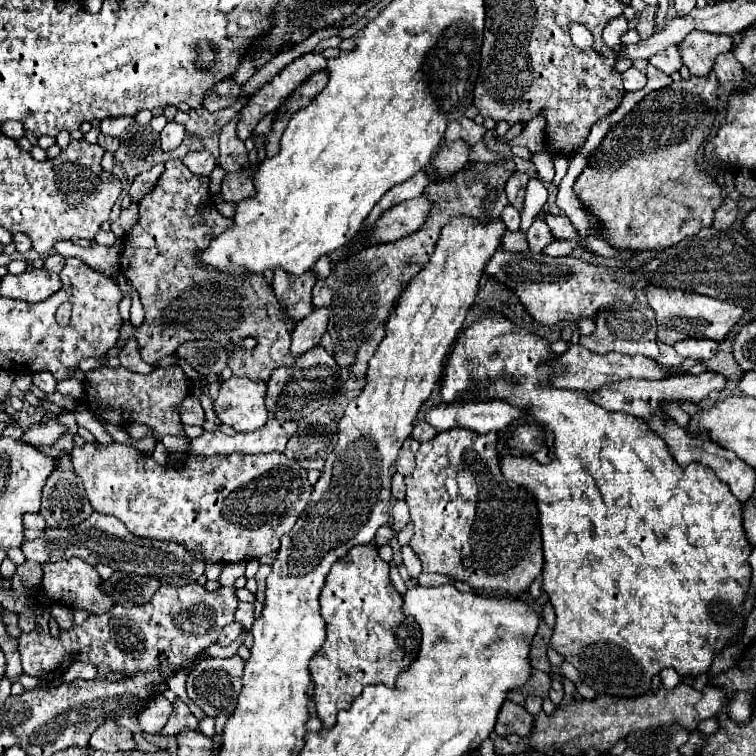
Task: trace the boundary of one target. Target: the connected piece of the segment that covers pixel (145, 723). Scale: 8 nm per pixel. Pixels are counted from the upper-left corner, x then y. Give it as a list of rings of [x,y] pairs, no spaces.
[[[162,695],[154,697],[154,699],[148,703],[148,707],[138,713],[140,729],[142,729],[144,733],[160,733],[160,729],[162,729],[162,727],[166,725],[166,721],[168,721],[172,709],[174,709],[174,705],[172,705],[166,697],[162,697]]]

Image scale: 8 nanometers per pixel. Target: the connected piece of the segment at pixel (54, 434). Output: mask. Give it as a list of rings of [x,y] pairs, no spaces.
[[[50,417],[46,423],[36,423],[30,427],[28,433],[24,433],[24,441],[32,443],[36,447],[40,445],[52,445],[66,433],[66,427],[58,421],[58,417]]]

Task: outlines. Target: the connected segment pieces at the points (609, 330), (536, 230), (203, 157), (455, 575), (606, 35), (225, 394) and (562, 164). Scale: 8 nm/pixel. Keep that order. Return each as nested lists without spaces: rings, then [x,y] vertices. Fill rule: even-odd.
[[[616,301],[616,303],[612,303],[612,307],[602,307],[602,311],[600,311],[600,315],[596,315],[594,323],[596,323],[594,333],[580,337],[580,343],[584,347],[588,347],[588,351],[596,351],[596,353],[618,351],[624,355],[644,355],[650,359],[658,359],[654,311],[646,303],[636,301],[636,303],[628,305],[624,301]]]
[[[538,215],[538,217],[534,219],[534,223],[530,225],[530,229],[528,229],[528,233],[526,233],[526,241],[528,241],[528,247],[530,247],[530,251],[532,251],[534,255],[544,253],[544,249],[554,241],[548,225],[544,223],[544,219],[542,219],[540,215]]]
[[[202,149],[202,151],[194,151],[194,153],[188,153],[188,155],[182,159],[182,163],[188,165],[190,171],[196,173],[196,175],[210,175],[212,169],[216,167],[212,153],[206,151],[206,149]]]
[[[456,429],[442,431],[434,439],[420,445],[416,451],[416,467],[412,475],[404,477],[406,505],[410,509],[410,521],[414,525],[414,537],[410,541],[414,553],[422,561],[422,571],[448,575],[456,581],[468,583],[472,589],[498,589],[510,595],[528,591],[530,583],[542,573],[544,553],[540,537],[540,519],[536,499],[530,491],[506,481],[500,471],[496,431],[476,435],[476,431]],[[470,559],[470,567],[464,569],[462,561]]]
[[[618,17],[618,19],[612,19],[612,21],[606,25],[606,29],[604,29],[604,33],[602,33],[602,39],[604,39],[606,45],[612,47],[612,49],[624,47],[624,45],[622,45],[622,35],[624,35],[626,31],[628,31],[628,21],[626,21],[624,17]]]
[[[230,377],[228,381],[220,385],[220,395],[214,401],[214,413],[224,425],[230,425],[240,433],[250,433],[250,431],[260,429],[266,423],[268,411],[266,411],[264,397],[266,397],[266,383],[262,381],[254,383],[244,377]]]
[[[558,155],[554,156],[552,160],[555,168],[555,176],[552,183],[558,188],[562,178],[567,173],[569,161],[568,158]]]

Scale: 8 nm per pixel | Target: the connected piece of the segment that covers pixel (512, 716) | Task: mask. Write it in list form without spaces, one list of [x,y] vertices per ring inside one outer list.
[[[506,701],[500,709],[498,723],[496,723],[496,735],[506,737],[510,733],[516,733],[520,737],[528,737],[534,727],[534,717],[522,707],[512,701]]]

